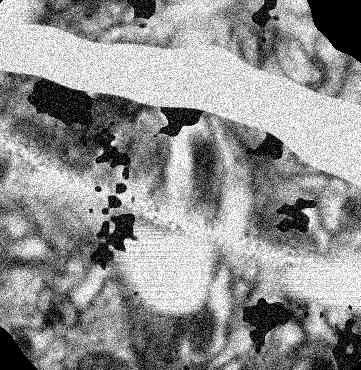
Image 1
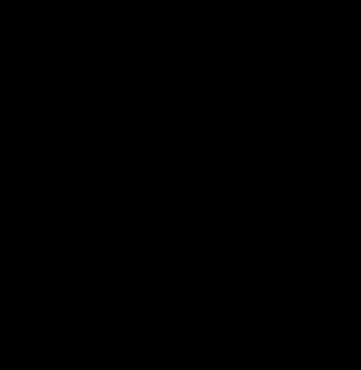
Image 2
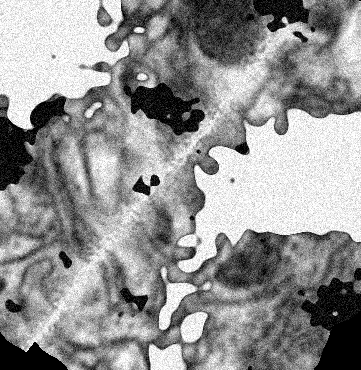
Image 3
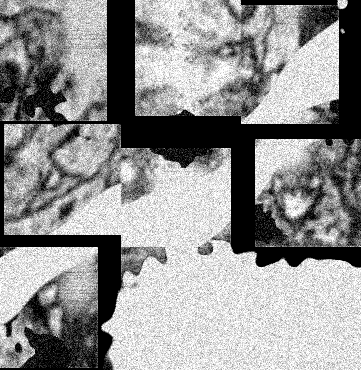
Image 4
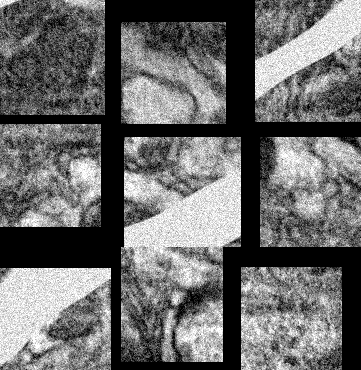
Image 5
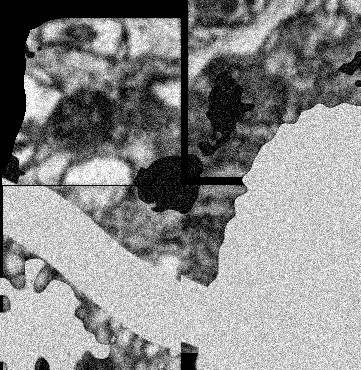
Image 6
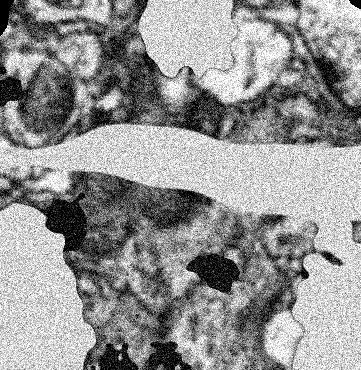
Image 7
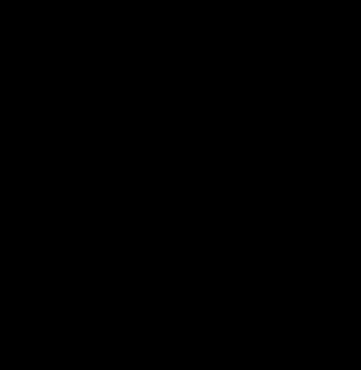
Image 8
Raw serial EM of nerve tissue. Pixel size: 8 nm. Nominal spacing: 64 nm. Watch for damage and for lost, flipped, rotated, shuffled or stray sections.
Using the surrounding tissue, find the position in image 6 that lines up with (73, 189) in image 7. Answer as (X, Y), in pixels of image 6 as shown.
(248, 55)

